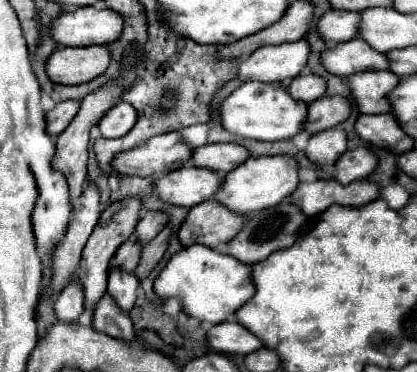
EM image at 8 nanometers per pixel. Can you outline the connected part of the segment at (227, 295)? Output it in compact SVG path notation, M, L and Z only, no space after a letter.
M192 244L176 252L168 264L158 272L154 280L154 292L162 300L178 298L182 312L196 320L220 324L236 314L236 310L254 296L254 284L250 280L250 266L232 260L228 254L220 254L208 246Z

